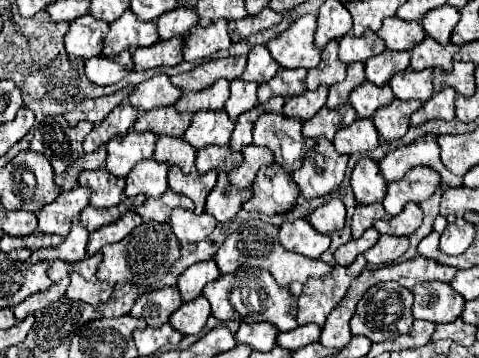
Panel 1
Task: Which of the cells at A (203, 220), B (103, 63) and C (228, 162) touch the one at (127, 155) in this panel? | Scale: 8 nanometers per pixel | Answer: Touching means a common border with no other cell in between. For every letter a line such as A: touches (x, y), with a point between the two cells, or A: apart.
A: apart
B: apart
C: apart

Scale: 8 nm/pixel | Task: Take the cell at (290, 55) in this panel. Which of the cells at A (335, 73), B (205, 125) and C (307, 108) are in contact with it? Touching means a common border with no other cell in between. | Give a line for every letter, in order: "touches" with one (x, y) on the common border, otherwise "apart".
A: touches (318, 62)
B: apart
C: apart

